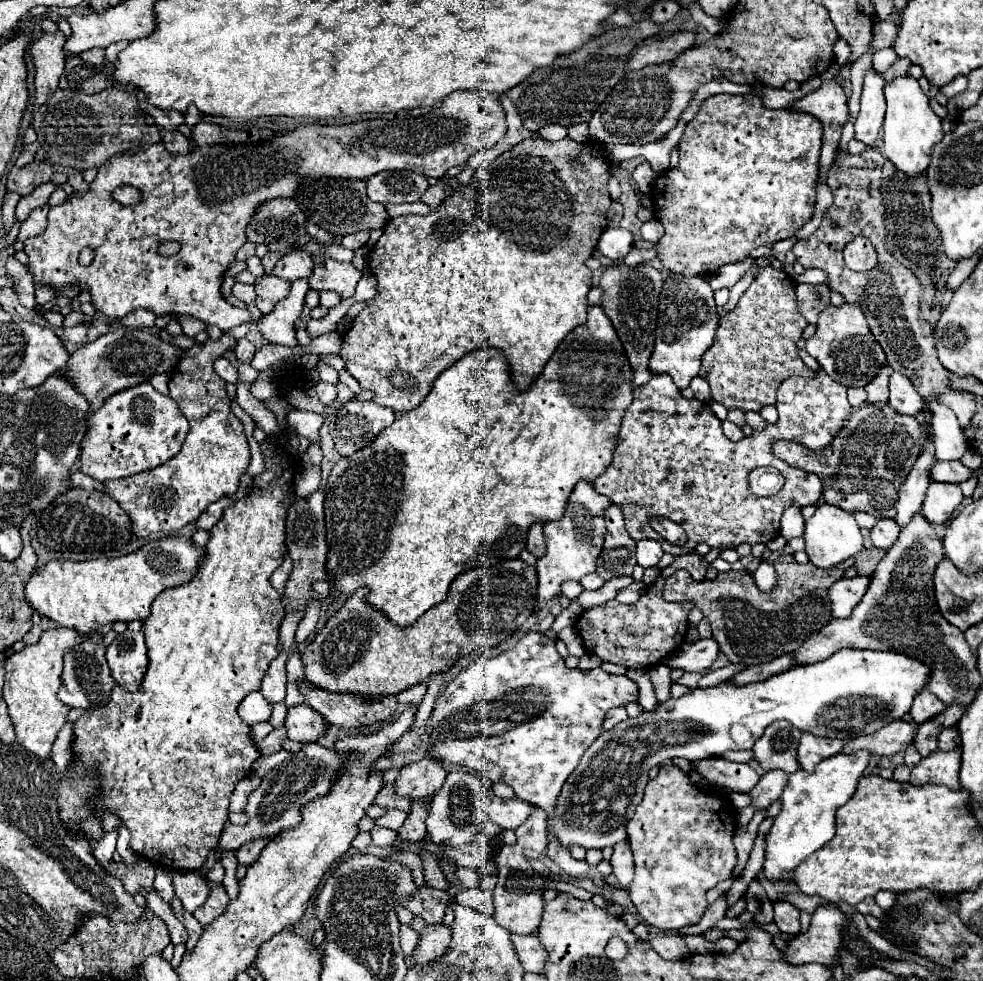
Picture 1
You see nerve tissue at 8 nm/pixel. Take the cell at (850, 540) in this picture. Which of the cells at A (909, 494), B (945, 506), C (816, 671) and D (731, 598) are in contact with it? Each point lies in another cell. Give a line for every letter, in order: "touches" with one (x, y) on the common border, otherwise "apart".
A: apart
B: apart
C: apart
D: touches (820, 567)

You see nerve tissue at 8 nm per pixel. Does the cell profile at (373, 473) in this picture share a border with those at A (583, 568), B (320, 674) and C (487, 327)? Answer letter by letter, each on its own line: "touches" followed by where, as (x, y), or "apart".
A: touches (568, 500)
B: touches (428, 608)
C: touches (505, 360)

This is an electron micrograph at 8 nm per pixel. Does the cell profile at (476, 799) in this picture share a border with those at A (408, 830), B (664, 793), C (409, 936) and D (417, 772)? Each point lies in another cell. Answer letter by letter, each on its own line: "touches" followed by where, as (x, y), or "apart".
A: touches (425, 824)
B: apart
C: apart
D: touches (441, 786)

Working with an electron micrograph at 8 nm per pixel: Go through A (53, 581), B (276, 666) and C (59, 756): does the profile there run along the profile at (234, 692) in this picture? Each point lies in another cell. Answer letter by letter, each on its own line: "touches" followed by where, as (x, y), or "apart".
A: touches (175, 586)
B: touches (268, 668)
C: touches (71, 748)

